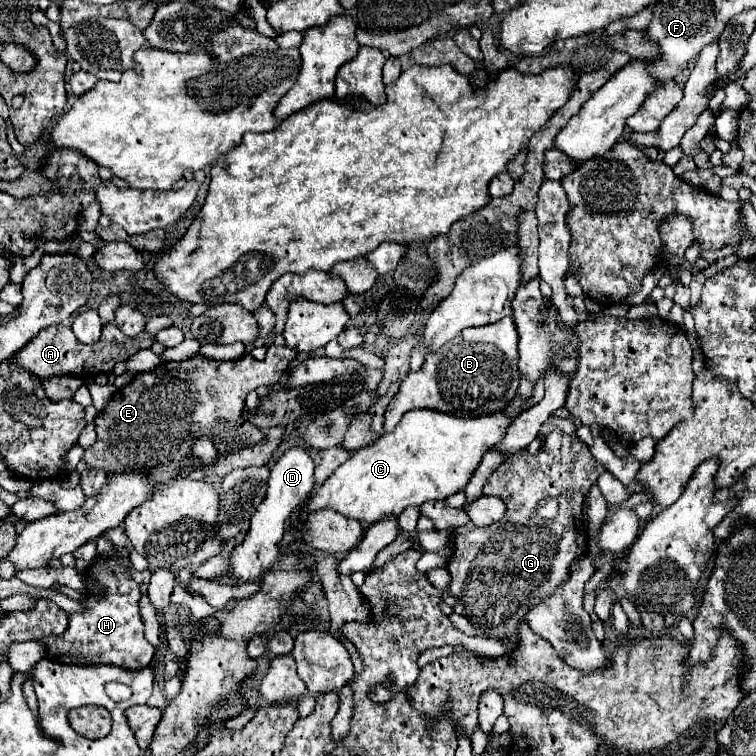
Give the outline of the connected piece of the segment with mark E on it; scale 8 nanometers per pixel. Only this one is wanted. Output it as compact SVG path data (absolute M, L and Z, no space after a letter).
M280 334L266 350L264 360L256 360L250 354L238 360L212 360L198 354L182 362L162 362L154 370L140 372L130 384L118 388L108 406L96 416L98 438L84 452L82 460L90 468L104 468L106 472L130 472L186 458L198 436L210 436L224 454L260 444L264 434L242 420L246 394L260 384L278 384L294 354L292 348L286 348Z

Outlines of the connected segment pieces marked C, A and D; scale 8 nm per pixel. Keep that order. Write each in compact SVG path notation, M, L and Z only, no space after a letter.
M432 408L410 410L392 432L356 450L322 486L316 486L304 516L318 508L332 508L360 524L374 524L386 514L400 514L406 506L444 500L468 484L482 456L502 440L510 422L506 408L474 418L458 418Z
M110 322L104 324L104 334L100 336L98 342L94 344L82 344L70 326L66 324L54 324L44 328L38 336L34 336L34 340L30 340L18 354L12 356L14 364L22 364L22 368L30 368L30 372L34 372L38 378L46 378L46 376L96 376L102 372L110 372L118 362L126 362L130 356L134 356L138 350L142 348L150 348L154 344L154 336L148 332L138 334L136 338L128 338L126 334L120 332L120 328Z
M290 448L284 452L284 456L272 466L270 480L268 480L268 492L266 500L258 506L258 512L254 512L254 518L250 518L250 530L246 534L246 540L234 548L230 558L230 572L228 578L234 582L254 582L264 576L266 570L272 568L272 564L280 556L280 548L276 542L282 540L286 522L292 514L292 510L306 500L306 496L312 492L316 480L314 480L314 464L312 458L304 448Z

